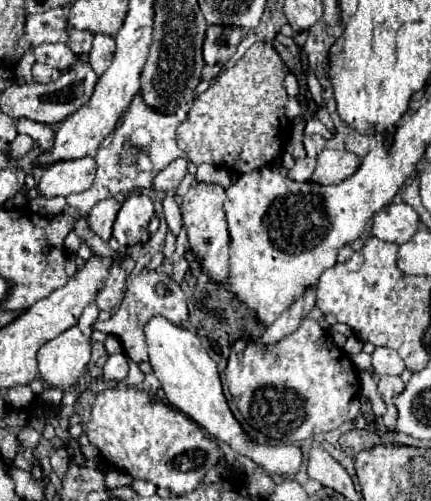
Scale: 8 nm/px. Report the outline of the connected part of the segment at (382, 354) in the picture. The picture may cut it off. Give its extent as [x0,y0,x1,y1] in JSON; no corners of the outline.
[372,348,404,376]

